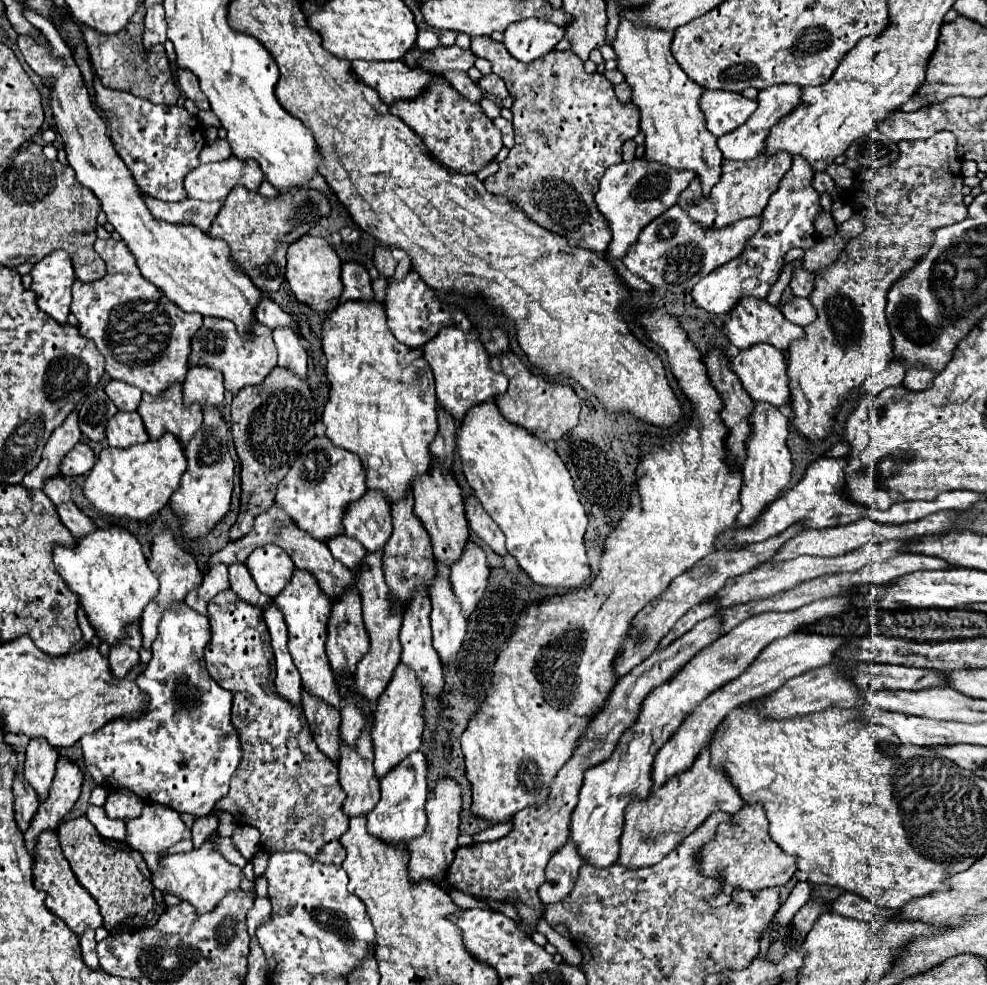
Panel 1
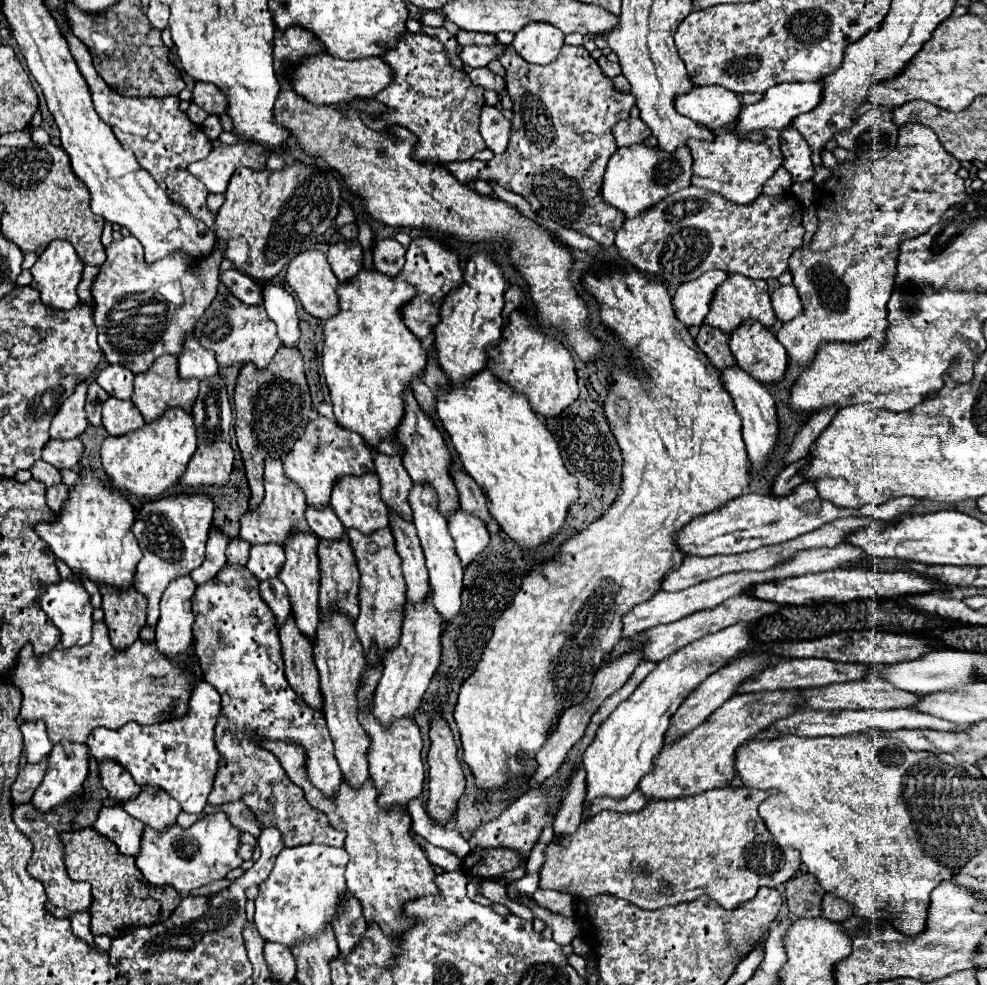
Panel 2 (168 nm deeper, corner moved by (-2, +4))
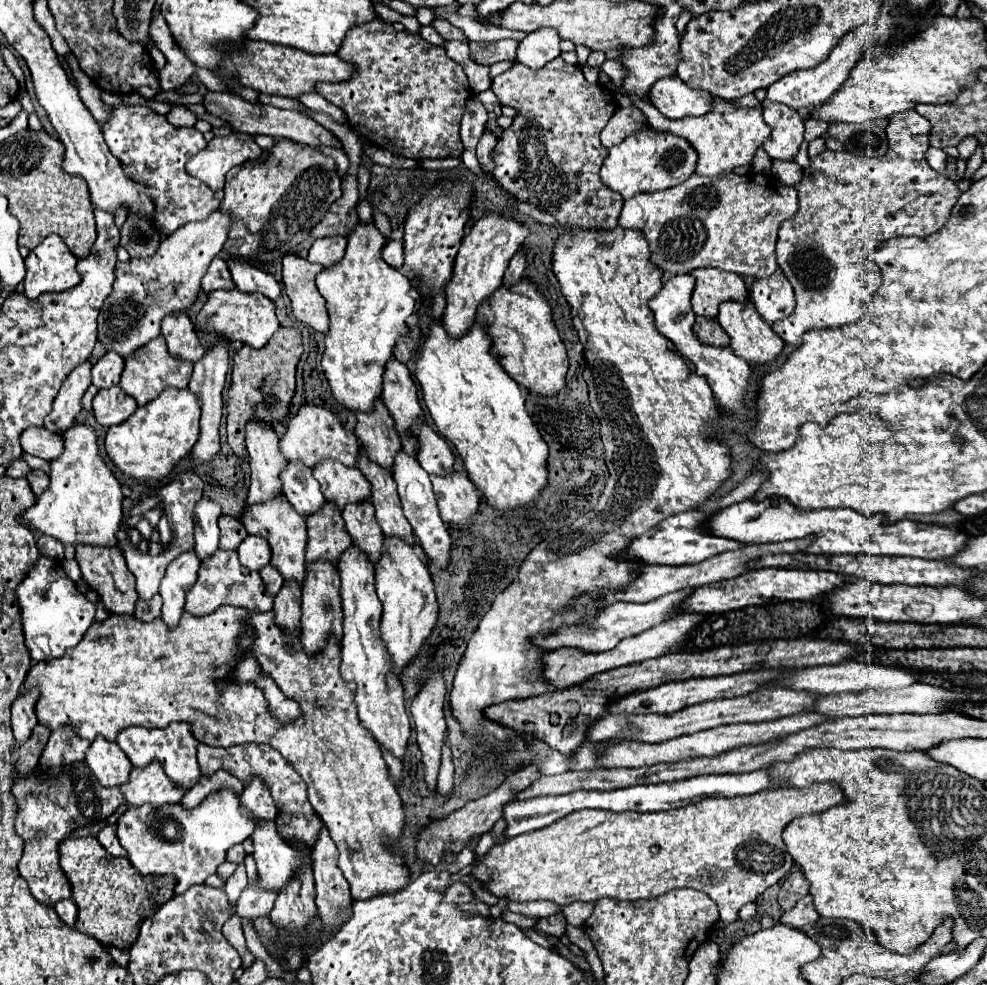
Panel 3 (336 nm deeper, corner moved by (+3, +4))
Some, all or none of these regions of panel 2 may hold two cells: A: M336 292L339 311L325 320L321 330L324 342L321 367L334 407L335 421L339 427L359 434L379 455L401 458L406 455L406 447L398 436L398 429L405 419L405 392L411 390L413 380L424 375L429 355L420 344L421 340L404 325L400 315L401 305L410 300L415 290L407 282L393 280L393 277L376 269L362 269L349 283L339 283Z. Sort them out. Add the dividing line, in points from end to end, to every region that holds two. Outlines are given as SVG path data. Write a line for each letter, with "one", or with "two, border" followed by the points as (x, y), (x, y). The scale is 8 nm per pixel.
A: one

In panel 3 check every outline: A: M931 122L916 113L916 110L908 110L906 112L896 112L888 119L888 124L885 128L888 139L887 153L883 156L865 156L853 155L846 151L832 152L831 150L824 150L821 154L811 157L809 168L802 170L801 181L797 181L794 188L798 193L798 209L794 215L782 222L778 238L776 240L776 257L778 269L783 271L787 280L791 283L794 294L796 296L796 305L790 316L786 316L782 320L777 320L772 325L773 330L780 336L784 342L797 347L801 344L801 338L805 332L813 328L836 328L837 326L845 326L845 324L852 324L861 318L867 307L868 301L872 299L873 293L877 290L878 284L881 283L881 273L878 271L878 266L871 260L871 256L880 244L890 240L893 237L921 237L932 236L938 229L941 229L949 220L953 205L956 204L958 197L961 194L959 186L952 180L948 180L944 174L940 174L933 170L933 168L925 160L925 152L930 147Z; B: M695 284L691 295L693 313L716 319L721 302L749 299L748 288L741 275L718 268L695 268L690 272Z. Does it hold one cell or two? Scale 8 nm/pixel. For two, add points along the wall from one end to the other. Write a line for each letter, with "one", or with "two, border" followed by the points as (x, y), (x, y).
A: one
B: one

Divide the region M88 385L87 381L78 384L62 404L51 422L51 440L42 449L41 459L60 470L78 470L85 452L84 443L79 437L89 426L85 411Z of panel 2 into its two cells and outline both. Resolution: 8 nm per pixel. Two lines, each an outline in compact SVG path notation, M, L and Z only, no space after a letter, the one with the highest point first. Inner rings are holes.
M89 382L78 384L56 416L52 419L49 430L50 438L53 440L73 440L79 438L89 426L85 411L85 400L87 398L87 386Z
M79 438L73 440L48 440L46 447L42 449L41 459L51 466L78 470L85 452L84 443Z

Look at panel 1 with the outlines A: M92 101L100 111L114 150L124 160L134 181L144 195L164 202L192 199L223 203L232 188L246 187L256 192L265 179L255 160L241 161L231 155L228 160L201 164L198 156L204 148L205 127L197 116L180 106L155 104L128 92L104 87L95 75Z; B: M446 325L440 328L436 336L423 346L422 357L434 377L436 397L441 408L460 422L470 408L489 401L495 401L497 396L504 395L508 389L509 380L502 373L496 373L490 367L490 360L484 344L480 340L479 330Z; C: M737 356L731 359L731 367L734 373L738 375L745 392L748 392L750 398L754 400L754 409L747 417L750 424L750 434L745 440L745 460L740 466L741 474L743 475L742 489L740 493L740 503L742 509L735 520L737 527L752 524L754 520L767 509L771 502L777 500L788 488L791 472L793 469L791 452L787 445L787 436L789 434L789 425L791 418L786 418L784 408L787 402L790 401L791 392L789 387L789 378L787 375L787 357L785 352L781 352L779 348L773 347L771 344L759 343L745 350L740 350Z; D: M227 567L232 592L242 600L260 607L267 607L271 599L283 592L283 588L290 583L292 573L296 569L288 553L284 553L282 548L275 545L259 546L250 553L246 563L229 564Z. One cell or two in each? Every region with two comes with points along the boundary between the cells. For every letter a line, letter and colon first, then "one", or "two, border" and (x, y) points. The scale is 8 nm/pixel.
A: two, border (200, 165), (192, 169), (183, 179), (183, 188), (188, 196)
B: one
C: two, border (755, 401), (771, 403), (781, 409)
D: two, border (245, 563), (255, 585), (271, 598)

